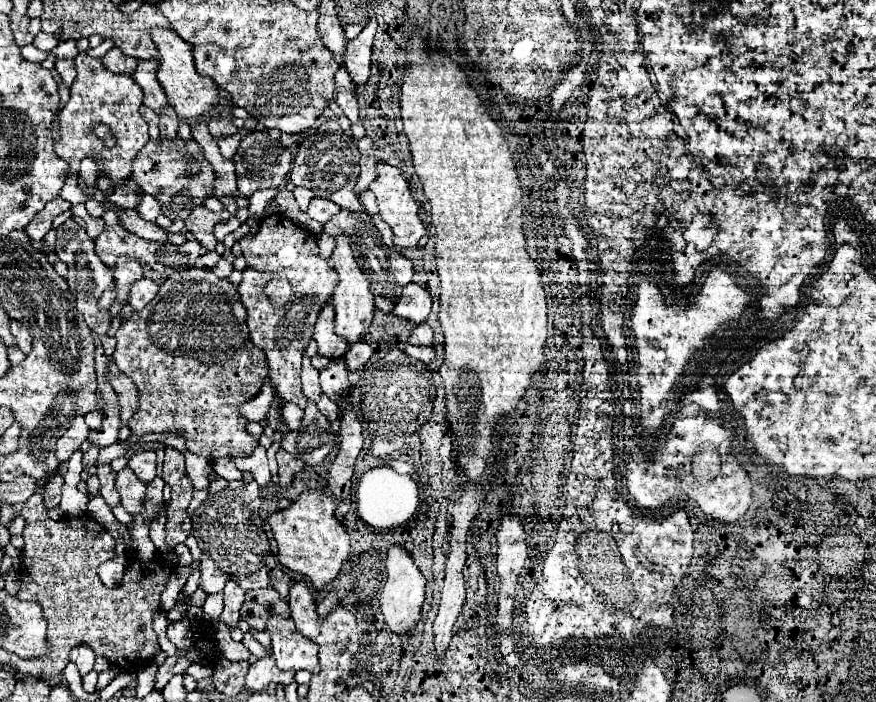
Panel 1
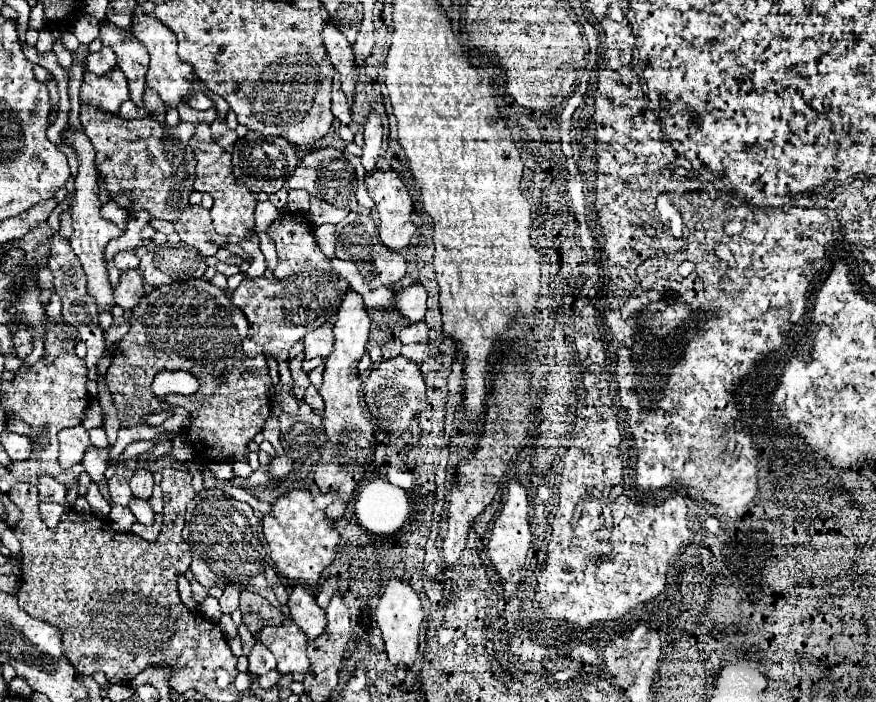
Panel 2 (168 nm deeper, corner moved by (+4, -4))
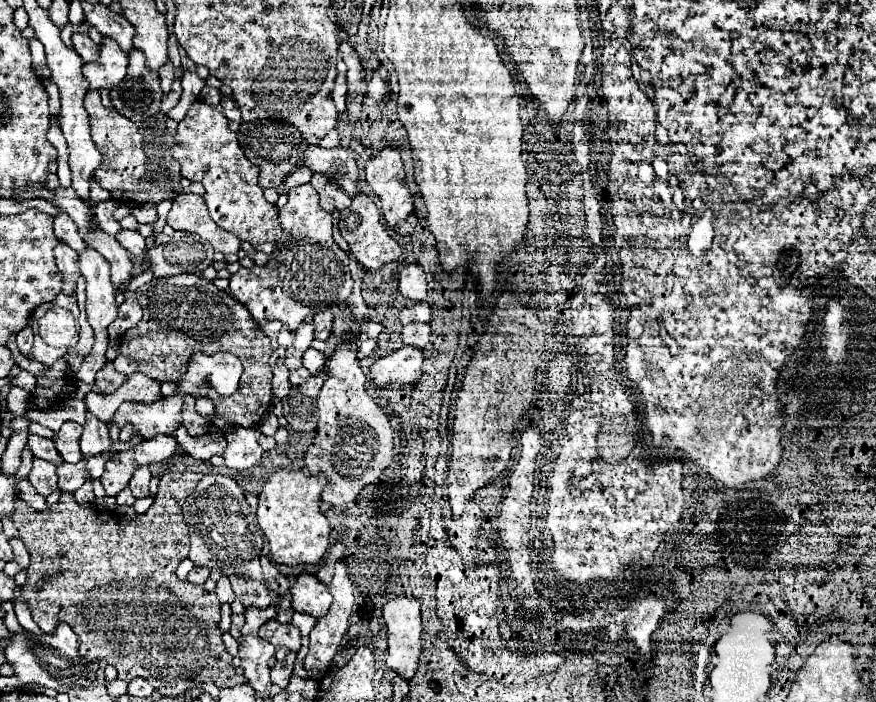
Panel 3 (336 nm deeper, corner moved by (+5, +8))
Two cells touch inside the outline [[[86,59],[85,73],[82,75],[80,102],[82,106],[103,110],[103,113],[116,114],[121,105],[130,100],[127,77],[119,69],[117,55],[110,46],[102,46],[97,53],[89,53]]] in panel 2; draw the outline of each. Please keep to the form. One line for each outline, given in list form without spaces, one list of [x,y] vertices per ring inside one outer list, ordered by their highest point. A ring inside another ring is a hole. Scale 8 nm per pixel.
[[[102,46],[97,53],[89,53],[86,59],[86,69],[92,74],[103,76],[118,67],[117,55],[110,46]]]
[[[119,67],[103,76],[85,69],[80,90],[81,105],[103,110],[103,113],[117,115],[121,105],[130,100],[127,77]]]

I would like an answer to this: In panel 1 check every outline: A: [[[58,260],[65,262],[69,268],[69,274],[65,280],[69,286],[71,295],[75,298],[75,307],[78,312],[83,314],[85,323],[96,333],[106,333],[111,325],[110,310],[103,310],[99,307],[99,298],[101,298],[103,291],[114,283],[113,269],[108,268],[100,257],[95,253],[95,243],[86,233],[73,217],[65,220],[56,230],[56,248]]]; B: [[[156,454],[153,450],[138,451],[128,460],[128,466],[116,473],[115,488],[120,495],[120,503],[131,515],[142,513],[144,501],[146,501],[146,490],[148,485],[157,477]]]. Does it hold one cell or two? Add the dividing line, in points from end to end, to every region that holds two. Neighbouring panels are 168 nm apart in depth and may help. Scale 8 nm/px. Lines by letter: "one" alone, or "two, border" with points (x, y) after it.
A: one
B: two, border (128, 465), (134, 475), (147, 485)

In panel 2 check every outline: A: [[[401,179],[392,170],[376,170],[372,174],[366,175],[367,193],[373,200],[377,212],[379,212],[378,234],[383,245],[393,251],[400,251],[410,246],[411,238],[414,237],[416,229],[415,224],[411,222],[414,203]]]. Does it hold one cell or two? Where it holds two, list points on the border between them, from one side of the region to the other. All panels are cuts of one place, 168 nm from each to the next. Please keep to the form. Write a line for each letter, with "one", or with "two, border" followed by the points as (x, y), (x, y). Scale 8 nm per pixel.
A: one

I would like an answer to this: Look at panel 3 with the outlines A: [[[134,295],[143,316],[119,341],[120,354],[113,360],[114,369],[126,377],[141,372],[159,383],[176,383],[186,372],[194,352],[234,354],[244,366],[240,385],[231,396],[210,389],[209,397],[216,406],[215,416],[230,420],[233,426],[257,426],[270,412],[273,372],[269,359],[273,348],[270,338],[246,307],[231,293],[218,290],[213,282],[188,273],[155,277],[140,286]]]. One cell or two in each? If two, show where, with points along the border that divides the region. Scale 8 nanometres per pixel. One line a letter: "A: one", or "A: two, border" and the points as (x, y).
A: one

